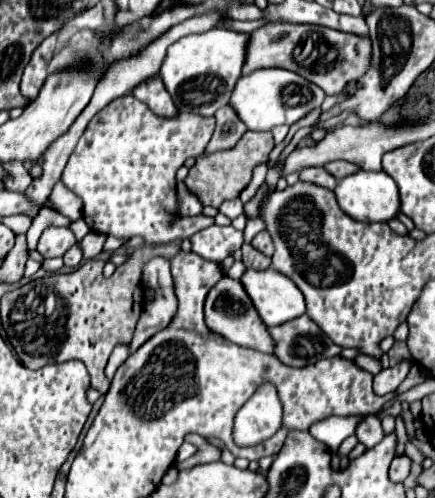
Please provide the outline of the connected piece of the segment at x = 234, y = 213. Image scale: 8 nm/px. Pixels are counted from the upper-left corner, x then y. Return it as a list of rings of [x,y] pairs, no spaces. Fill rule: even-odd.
[[[236,198],[236,200],[228,200],[228,202],[224,202],[224,204],[220,206],[220,212],[226,214],[230,220],[238,218],[238,216],[242,214],[242,200]]]

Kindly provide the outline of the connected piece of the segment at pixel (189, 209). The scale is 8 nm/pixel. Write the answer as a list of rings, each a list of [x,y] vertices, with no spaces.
[[[178,182],[178,196],[180,196],[180,214],[184,216],[194,216],[202,212],[202,202],[188,190],[184,182]]]

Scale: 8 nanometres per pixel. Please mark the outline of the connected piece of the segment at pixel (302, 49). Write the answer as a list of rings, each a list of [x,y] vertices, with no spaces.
[[[266,24],[250,34],[244,74],[252,74],[260,68],[284,68],[304,76],[308,82],[334,96],[350,82],[364,76],[368,62],[372,62],[370,36],[360,38],[360,34],[340,34],[340,30],[312,24]]]

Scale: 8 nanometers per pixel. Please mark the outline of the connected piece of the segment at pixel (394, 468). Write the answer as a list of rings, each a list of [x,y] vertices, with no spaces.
[[[406,454],[394,456],[394,460],[390,464],[390,480],[392,482],[402,482],[410,474],[410,466],[412,466],[412,460]]]

